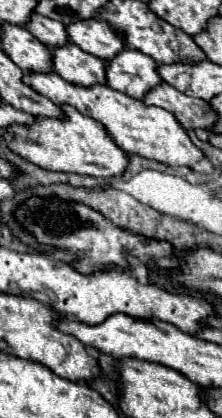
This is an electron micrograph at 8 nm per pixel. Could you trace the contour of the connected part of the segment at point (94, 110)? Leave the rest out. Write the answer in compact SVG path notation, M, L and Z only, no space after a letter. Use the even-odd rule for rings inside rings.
M28 73L24 77L24 83L28 83L32 89L36 89L40 95L48 97L56 105L60 103L72 105L82 115L100 121L108 129L112 139L130 155L140 155L140 157L146 157L146 159L152 159L152 161L158 161L158 163L164 163L176 169L178 167L192 169L200 159L204 159L204 153L190 141L188 133L178 123L178 119L162 107L148 107L140 99L128 97L126 93L120 93L106 85L78 87L78 85L64 81L56 73L48 73L48 75Z

